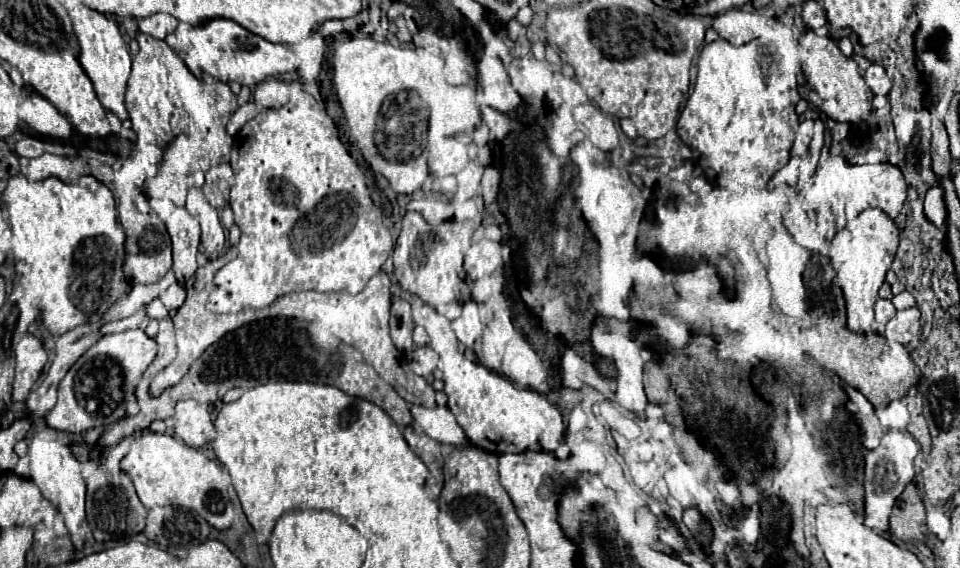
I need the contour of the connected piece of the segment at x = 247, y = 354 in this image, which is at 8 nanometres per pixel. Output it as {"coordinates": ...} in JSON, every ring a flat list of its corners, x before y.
{"coordinates":[[264,318,252,324,246,324,224,338,220,338,216,344,208,346,202,356,192,364,188,374,172,388,164,390,160,396,150,396,148,394,148,384,150,378,142,376,136,394,140,394,140,412,136,416,124,416,122,420,116,422,120,436,130,436,134,432,146,430,148,424,156,418,170,418,172,408,178,400,192,398,200,404,214,402,224,396,224,392,232,386,238,388,252,388,260,382,266,380,310,380,310,382,320,382,320,384,330,384,346,392,348,396,358,396,364,400,370,400,378,404,382,410,390,414,390,418,402,426,410,424,410,408,408,404,364,362,362,354,354,350,352,346,338,344,334,350,318,350,318,344,312,342,312,336,306,334,308,322,298,320,298,318]]}

